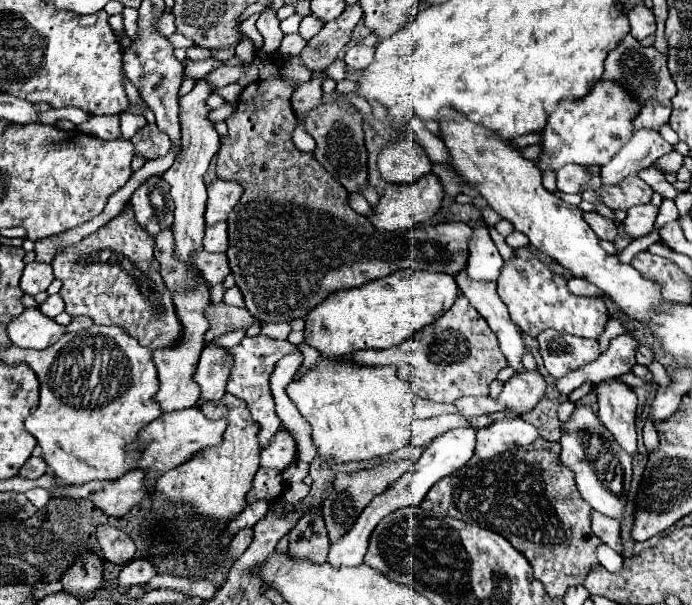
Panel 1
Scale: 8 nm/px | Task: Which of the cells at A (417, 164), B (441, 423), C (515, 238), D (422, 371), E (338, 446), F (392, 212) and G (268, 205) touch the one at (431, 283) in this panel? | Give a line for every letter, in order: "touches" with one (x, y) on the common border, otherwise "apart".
A: apart
B: apart
C: apart
D: touches (406, 337)
E: touches (333, 358)
F: apart
G: touches (376, 279)

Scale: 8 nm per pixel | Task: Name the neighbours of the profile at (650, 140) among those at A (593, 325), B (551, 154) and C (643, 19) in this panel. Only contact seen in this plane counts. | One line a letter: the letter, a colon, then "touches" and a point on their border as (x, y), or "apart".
A: apart
B: touches (618, 151)
C: apart

